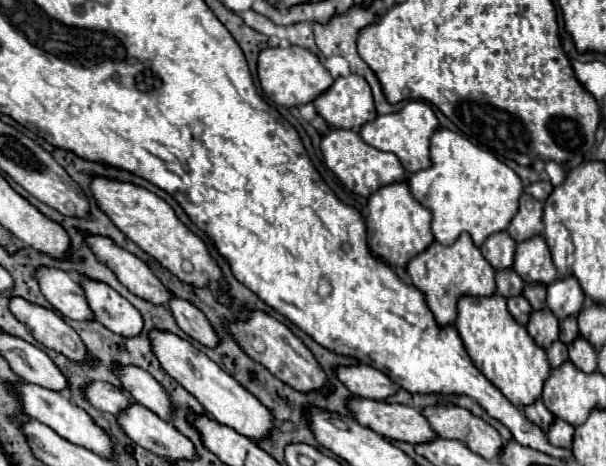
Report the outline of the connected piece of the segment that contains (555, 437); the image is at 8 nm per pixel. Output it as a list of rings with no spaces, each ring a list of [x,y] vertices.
[[[555,419],[555,423],[551,425],[551,429],[547,433],[547,439],[555,447],[569,449],[569,445],[573,443],[573,427],[561,419]]]

